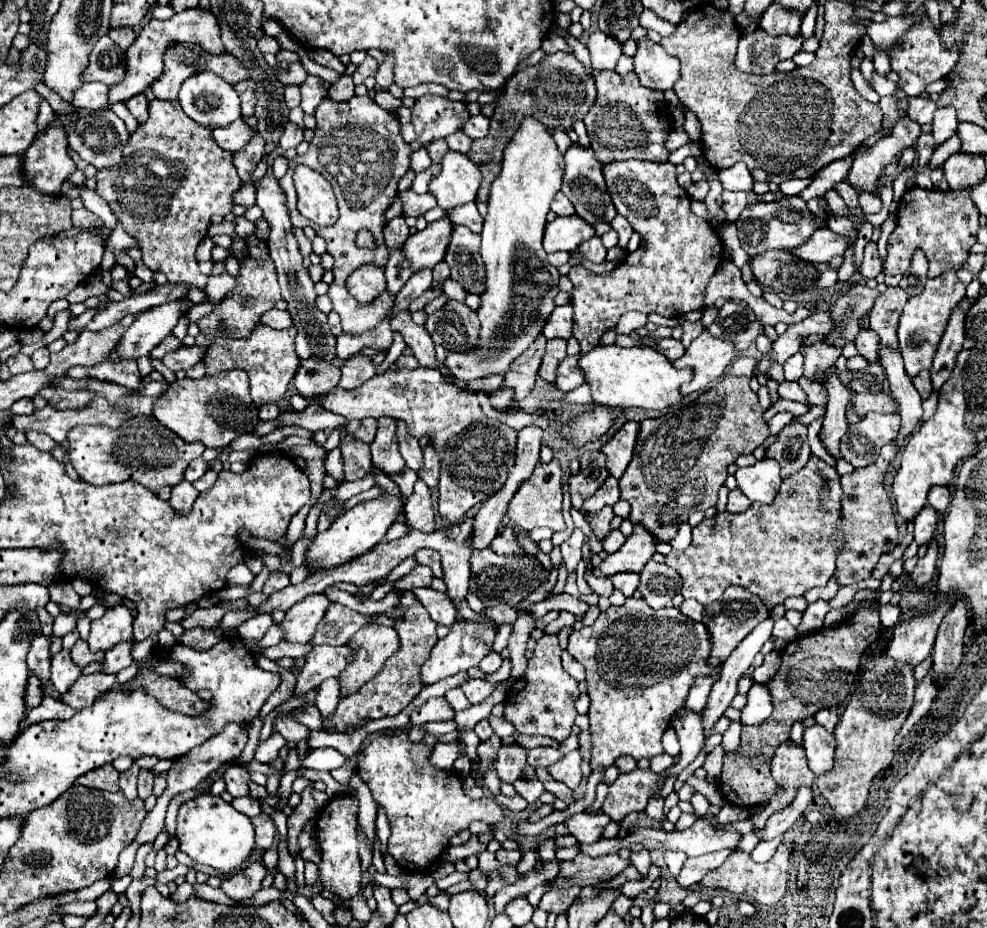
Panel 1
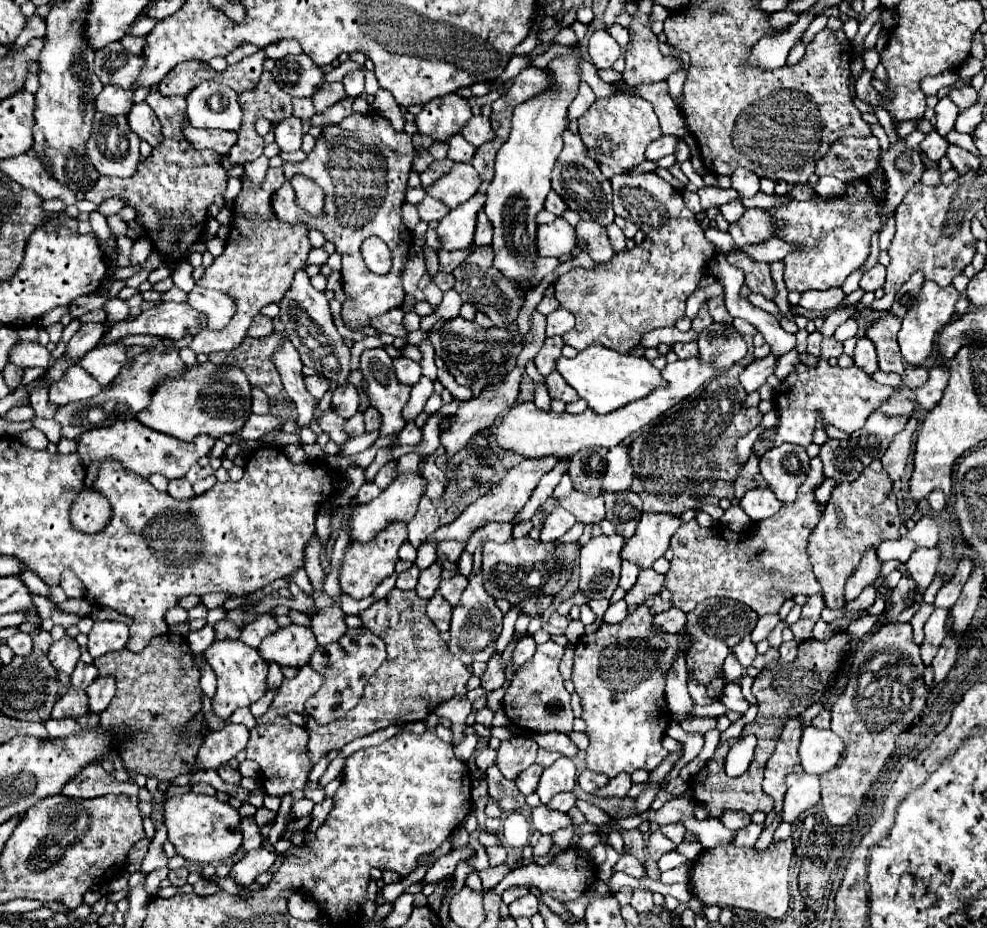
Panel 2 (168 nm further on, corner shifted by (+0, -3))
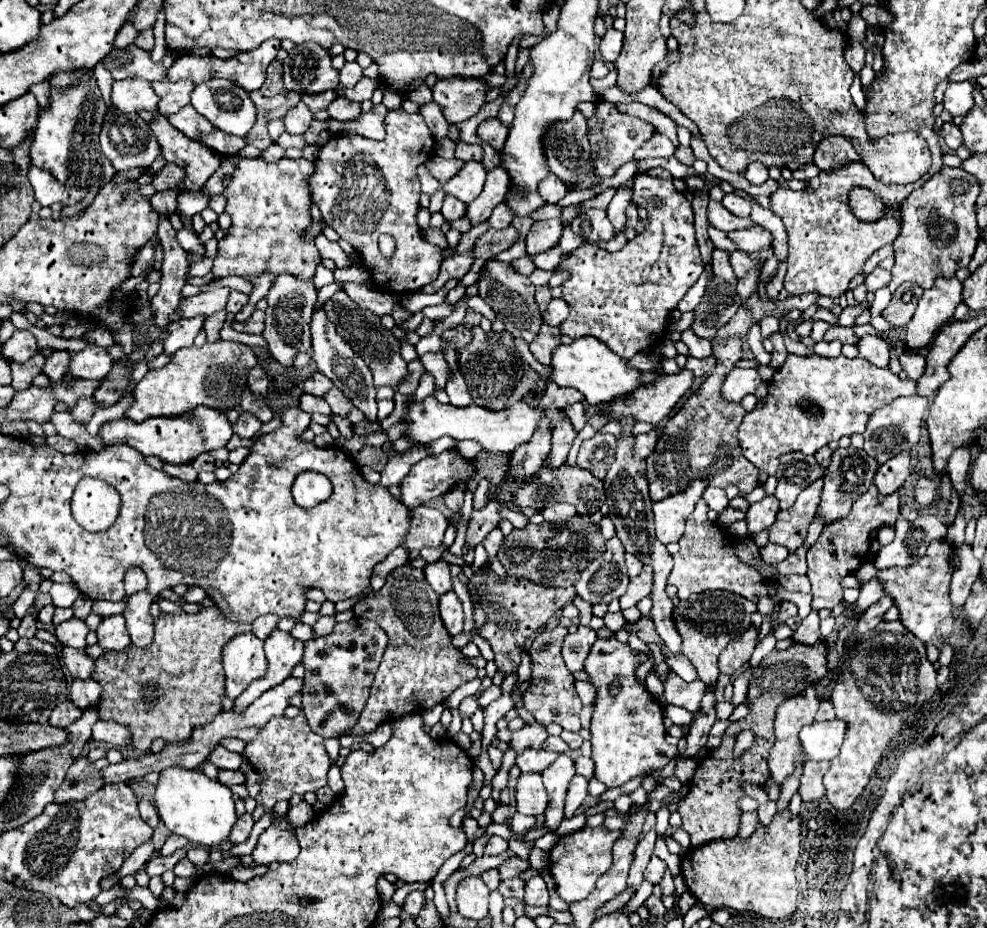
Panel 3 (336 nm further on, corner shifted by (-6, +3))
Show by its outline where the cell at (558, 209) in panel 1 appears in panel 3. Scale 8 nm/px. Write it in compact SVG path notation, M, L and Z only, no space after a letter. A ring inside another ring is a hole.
M549 173L541 183L539 183L539 195L547 201L547 203L557 203L559 199L563 199L567 195L567 189L563 185L563 181L559 177L553 177L553 173Z

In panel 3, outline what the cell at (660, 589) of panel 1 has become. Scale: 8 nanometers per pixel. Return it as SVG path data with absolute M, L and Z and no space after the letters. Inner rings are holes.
M649 565L643 567L643 571L631 579L627 593L619 599L621 609L629 609L635 607L641 599L645 599L649 595L649 589L653 585L653 569L649 569Z

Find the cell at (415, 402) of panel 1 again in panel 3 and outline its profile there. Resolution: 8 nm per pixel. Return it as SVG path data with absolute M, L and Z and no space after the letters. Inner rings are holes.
M281 273L275 277L265 299L269 307L265 311L265 331L261 335L269 343L271 355L283 367L291 367L293 365L291 361L297 355L297 349L309 349L309 341L311 341L309 325L311 325L313 305L317 301L317 287L313 285L313 279L301 281L291 273Z

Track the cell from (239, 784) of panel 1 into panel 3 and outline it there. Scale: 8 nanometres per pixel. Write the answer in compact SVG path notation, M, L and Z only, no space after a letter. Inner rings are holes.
M215 747L213 751L211 751L211 755L209 755L209 761L213 763L213 765L217 765L219 769L239 769L239 765L241 765L241 755L239 753L233 753L233 751L227 751L225 747Z

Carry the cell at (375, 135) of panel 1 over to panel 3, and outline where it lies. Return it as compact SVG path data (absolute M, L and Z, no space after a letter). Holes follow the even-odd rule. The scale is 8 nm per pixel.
M403 109L387 113L385 131L387 137L373 145L381 147L381 155L375 153L375 157L369 157L365 145L333 145L333 139L323 145L315 159L315 173L313 179L309 179L309 189L313 203L321 209L323 221L361 253L373 283L381 289L389 289L391 281L409 281L409 291L413 293L437 279L443 261L441 249L423 239L415 221L421 195L417 167L431 157L435 137L429 133L419 113L411 115ZM383 233L395 239L395 251L389 259L383 257L377 247L377 237Z

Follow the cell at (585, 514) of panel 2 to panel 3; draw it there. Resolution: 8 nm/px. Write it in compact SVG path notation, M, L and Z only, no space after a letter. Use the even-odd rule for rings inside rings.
M565 461L561 467L549 469L549 465L543 463L543 467L531 477L531 481L525 481L523 485L517 487L513 501L521 509L525 509L525 507L545 509L547 503L561 503L563 501L563 503L575 505L579 515L593 515L605 503L605 489L603 489L603 481L599 481L597 477L593 477L587 469L581 469L579 465L569 465Z

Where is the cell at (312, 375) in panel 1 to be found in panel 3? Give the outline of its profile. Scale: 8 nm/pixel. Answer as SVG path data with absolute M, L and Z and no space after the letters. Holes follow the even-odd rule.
M315 371L305 383L303 383L303 391L305 393L311 393L311 395L325 395L329 389L333 387L333 383L329 381L329 377L325 377L323 373Z

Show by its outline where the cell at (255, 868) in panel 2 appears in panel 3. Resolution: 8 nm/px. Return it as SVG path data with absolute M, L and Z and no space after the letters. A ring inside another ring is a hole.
M279 817L265 829L259 837L257 847L253 849L251 857L257 865L271 865L275 861L293 861L299 853L299 843L293 833L295 829L285 817Z

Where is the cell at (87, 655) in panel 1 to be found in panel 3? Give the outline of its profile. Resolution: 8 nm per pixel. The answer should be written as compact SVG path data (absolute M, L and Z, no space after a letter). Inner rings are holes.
M75 679L71 685L71 701L81 709L97 707L99 705L99 695L101 695L101 685L93 679Z

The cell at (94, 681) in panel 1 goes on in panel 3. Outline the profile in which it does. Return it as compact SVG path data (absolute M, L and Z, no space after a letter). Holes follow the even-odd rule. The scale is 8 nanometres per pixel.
M63 701L61 705L57 705L51 715L49 715L49 725L53 727L61 727L61 729L67 729L73 721L81 719L81 711L73 705L73 701Z

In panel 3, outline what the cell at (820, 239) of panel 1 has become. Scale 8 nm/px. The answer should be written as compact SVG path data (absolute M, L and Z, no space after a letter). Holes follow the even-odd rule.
M753 223L749 229L741 229L741 231L731 231L727 235L741 251L759 251L763 247L771 245L771 233L767 229L763 229L761 225Z

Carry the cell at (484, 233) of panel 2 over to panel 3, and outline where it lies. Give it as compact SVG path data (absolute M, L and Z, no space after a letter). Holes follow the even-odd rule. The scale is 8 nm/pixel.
M501 203L501 205L497 205L497 207L493 209L493 215L491 215L489 223L491 223L493 229L503 229L503 227L511 225L513 217L515 217L515 215L513 215L513 211L509 209L509 205L507 205L507 203Z

